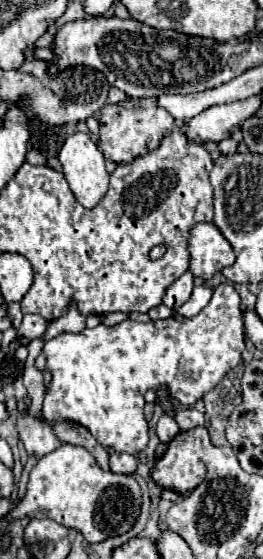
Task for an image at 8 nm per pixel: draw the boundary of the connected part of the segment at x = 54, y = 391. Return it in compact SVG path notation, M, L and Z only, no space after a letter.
M230 283L218 285L214 289L210 303L198 315L188 319L168 317L164 321L148 321L148 323L136 323L126 319L114 327L98 325L94 329L84 329L80 333L62 333L46 341L42 349L47 359L45 370L51 373L51 381L44 397L40 419L22 411L18 411L16 415L16 429L18 429L20 441L24 443L28 455L44 457L62 445L56 439L56 433L52 431L52 423L76 421L78 425L86 427L92 433L92 437L100 441L100 445L114 447L116 451L124 451L130 455L138 455L149 440L148 422L142 411L144 393L148 389L168 387L174 399L190 407L198 399L202 399L206 391L216 387L216 383L242 361L240 355L244 347L246 345L244 345L240 297Z

